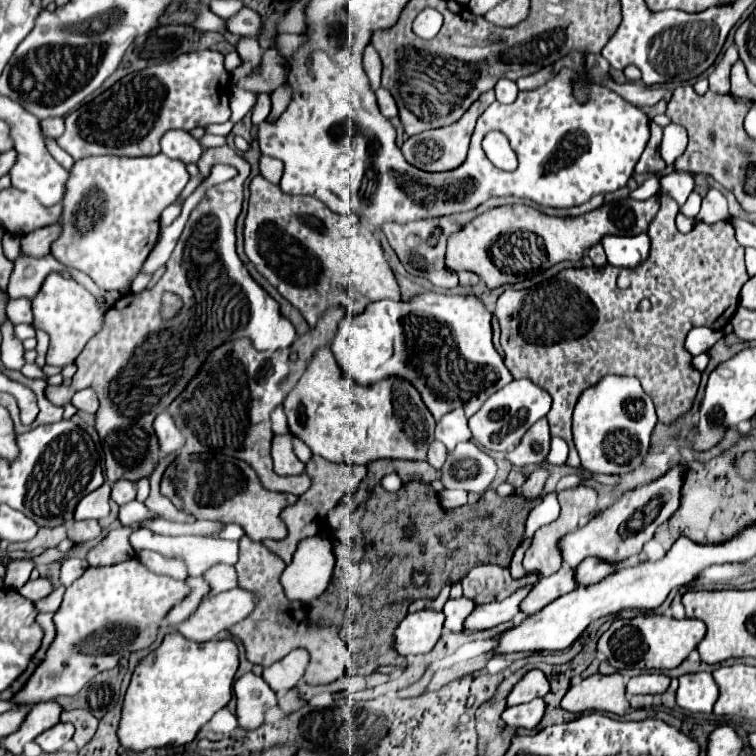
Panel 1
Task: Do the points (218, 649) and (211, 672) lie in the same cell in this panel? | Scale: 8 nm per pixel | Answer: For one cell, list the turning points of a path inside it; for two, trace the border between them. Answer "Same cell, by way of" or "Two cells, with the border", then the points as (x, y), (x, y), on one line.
Same cell, by way of (218, 660)

